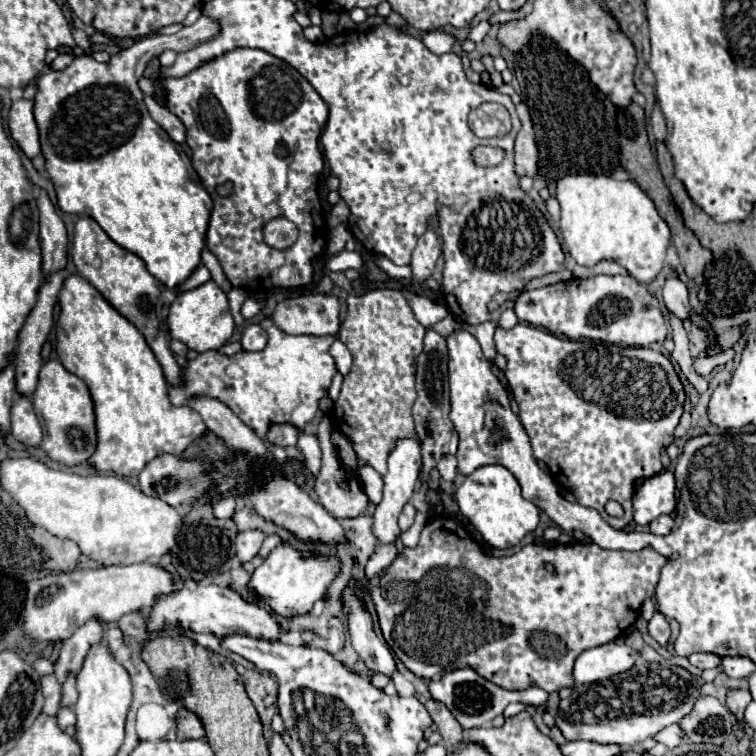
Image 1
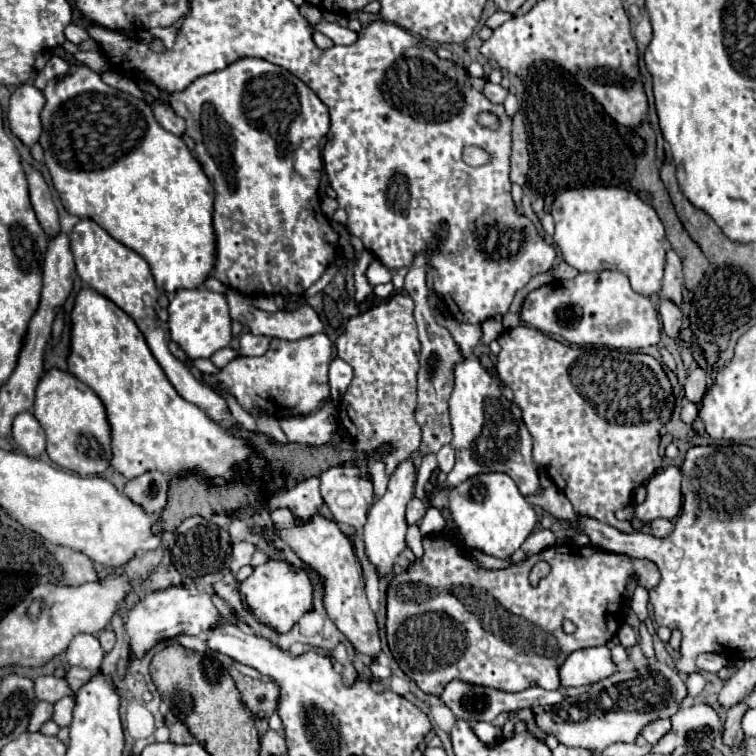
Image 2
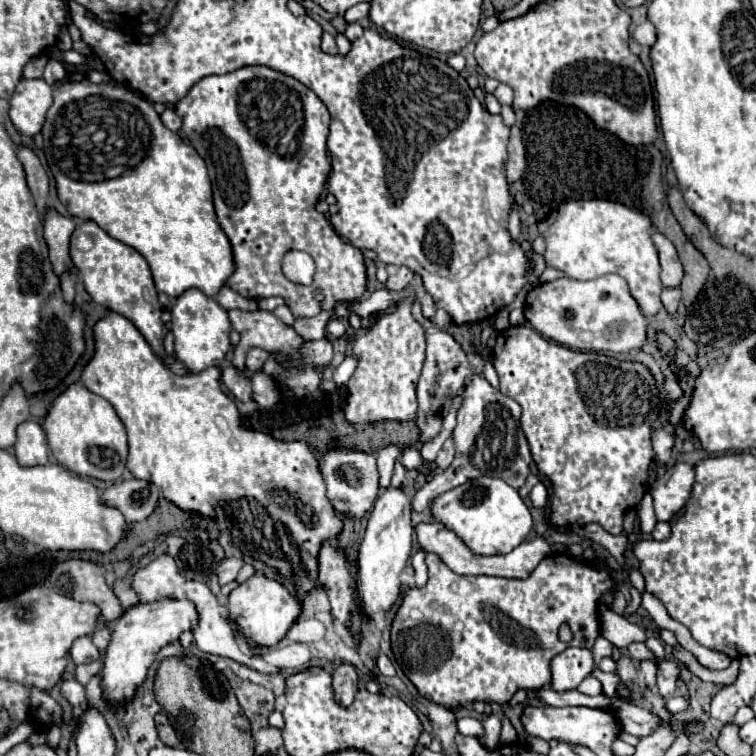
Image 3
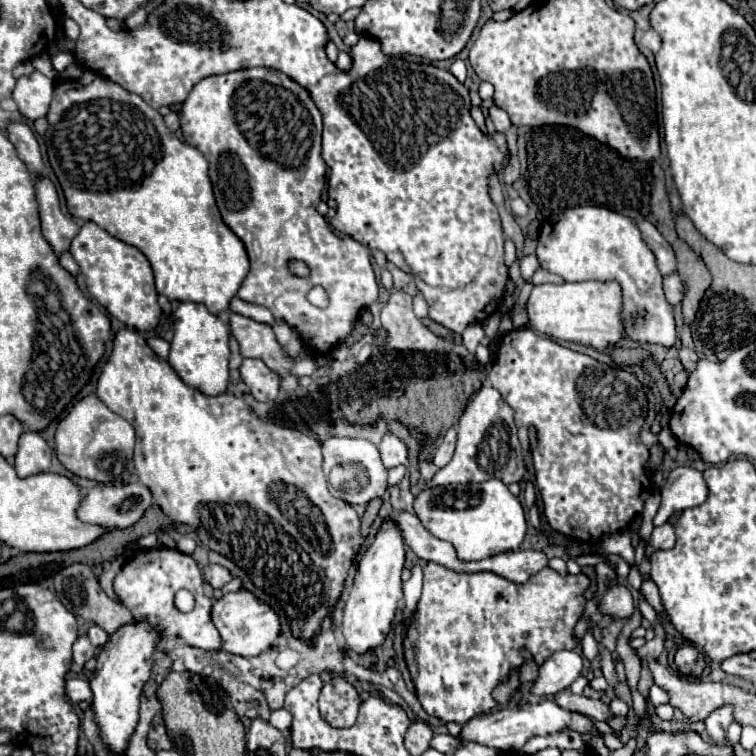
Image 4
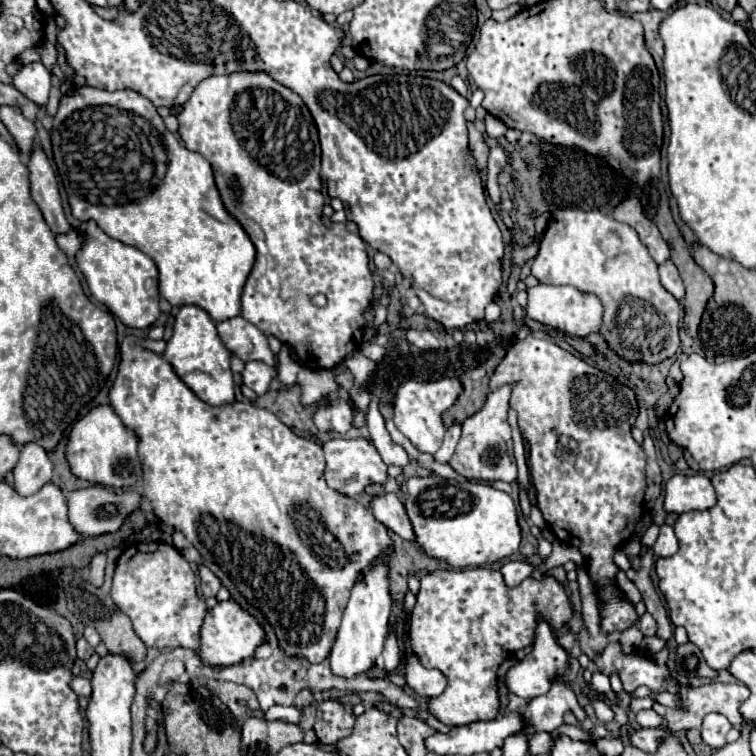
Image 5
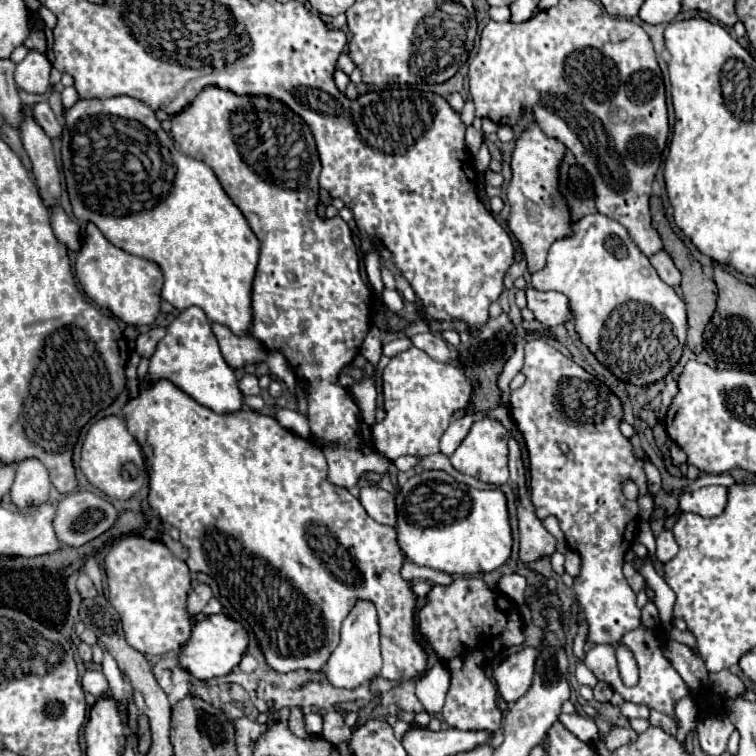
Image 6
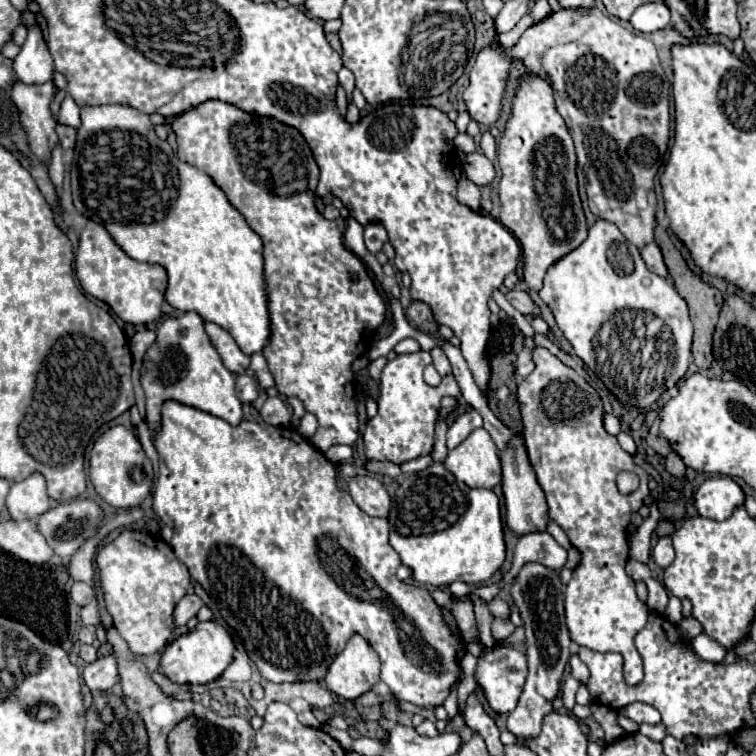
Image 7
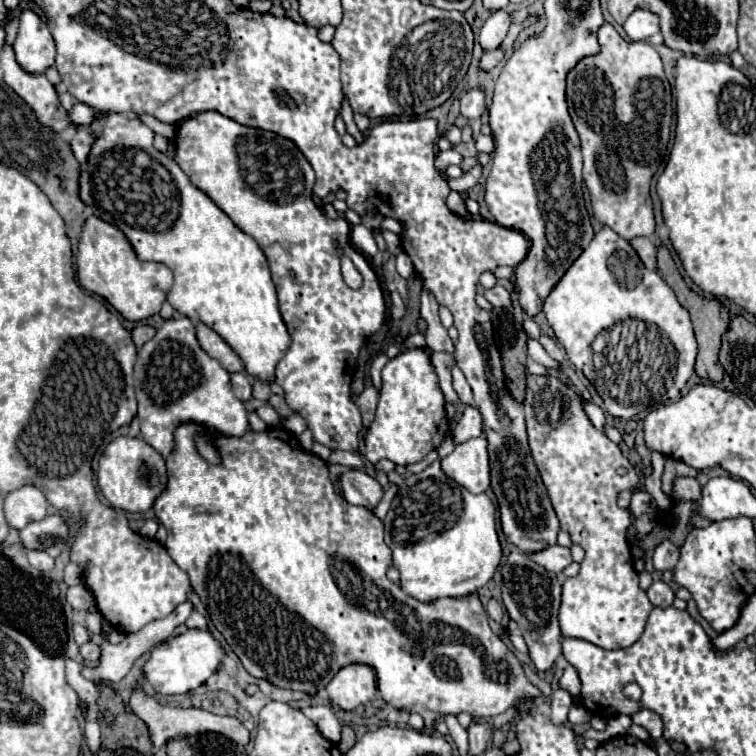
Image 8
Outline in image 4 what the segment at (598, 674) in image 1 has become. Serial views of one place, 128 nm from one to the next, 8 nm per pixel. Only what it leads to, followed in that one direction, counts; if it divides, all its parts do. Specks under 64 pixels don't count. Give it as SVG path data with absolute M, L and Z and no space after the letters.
M574 650L554 652L540 668L538 680L532 686L532 692L538 696L550 696L570 688L570 684L580 676L584 668L584 658Z

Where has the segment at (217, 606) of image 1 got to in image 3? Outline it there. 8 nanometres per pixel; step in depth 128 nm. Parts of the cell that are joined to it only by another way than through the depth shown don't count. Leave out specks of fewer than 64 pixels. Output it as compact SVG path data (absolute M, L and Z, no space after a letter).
M156 600L150 604L136 604L128 608L116 622L112 632L112 642L106 650L104 670L102 670L102 688L108 700L128 702L134 698L138 684L144 682L150 664L154 662L158 650L170 642L176 642L182 632L196 628L196 604L192 600Z

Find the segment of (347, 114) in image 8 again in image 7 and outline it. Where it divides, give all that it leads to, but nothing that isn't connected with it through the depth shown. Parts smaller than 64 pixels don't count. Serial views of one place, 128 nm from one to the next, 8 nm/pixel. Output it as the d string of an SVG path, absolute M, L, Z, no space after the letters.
M342 66L342 70L338 72L338 80L340 80L340 84L344 86L344 90L348 94L348 100L352 100L352 90L354 90L354 74L352 74L352 70Z

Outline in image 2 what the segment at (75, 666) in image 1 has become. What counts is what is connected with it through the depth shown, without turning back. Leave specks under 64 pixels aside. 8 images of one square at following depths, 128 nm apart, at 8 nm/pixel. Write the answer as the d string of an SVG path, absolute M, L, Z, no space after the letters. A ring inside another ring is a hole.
M76 634L66 648L66 660L70 666L82 666L92 672L98 672L102 658L104 650L100 646L100 640L92 634ZM64 696L64 700L58 700L54 704L54 722L58 726L68 726L72 720L72 708L74 708L74 700L70 696Z

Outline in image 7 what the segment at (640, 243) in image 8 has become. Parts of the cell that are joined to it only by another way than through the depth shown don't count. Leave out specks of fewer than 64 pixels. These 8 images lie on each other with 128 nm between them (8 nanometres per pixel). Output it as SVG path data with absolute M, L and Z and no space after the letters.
M652 242L652 244L648 244L648 246L642 248L642 258L644 258L648 270L656 272L656 274L662 276L662 278L668 278L668 268L666 268L666 264L664 264L662 252L660 252L660 248L658 248L656 242Z

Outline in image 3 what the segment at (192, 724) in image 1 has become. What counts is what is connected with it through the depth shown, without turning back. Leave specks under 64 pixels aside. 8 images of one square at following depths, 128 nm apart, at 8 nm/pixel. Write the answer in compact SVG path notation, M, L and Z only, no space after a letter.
M160 712L160 714L156 716L156 728L158 728L160 740L162 740L166 746L180 746L180 744L182 744L182 742L178 740L178 736L176 736L176 730L174 730L172 724L168 722L166 712Z

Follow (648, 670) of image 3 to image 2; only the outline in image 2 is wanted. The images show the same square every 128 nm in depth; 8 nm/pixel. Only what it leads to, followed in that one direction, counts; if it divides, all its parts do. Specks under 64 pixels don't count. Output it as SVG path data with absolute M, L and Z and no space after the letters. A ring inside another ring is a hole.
M636 588L634 590L634 596L632 596L632 602L630 602L630 608L634 610L634 614L640 620L644 620L648 616L648 590ZM642 624L642 626L640 626L640 646L644 654L648 656L648 660L654 660L655 653L653 648L652 636L648 632L645 624Z

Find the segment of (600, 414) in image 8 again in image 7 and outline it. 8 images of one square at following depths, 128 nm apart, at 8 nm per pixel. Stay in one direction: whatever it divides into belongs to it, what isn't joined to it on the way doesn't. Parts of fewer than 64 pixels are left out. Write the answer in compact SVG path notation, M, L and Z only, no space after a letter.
M604 414L604 428L608 434L620 434L622 432L622 424L620 424L620 418L612 416L612 414Z

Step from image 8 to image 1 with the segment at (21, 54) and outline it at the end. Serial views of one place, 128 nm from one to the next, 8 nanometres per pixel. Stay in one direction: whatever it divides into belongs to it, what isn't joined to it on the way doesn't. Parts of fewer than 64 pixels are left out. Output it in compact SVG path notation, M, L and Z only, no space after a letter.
M16 100L16 102L12 102L10 116L8 116L8 128L10 128L10 136L14 138L18 148L28 158L40 156L38 128L36 128L36 122L34 122L32 102L30 100Z

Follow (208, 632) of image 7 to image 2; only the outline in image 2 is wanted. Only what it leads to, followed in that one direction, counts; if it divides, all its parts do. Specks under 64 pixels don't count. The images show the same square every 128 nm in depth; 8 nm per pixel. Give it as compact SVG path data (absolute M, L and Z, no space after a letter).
M270 558L266 564L256 566L254 572L240 584L240 594L260 622L278 632L288 632L300 620L300 616L312 608L314 586L304 570L294 570L288 562Z

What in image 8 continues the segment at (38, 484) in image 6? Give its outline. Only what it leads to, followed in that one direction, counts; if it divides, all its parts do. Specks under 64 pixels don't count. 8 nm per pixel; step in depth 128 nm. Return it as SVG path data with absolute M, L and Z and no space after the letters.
M32 484L18 488L4 498L4 514L6 522L18 530L22 530L28 522L42 520L48 510L46 496Z

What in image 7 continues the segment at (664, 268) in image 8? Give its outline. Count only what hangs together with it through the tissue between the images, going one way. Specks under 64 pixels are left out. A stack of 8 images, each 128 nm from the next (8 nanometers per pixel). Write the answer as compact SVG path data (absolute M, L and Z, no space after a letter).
M656 226L656 244L660 246L662 254L664 254L664 262L668 266L668 272L674 280L674 286L678 290L678 294L686 300L688 308L690 308L690 320L694 324L694 342L692 342L692 358L694 358L694 364L698 368L708 368L710 362L712 362L712 334L714 334L714 326L716 326L716 320L718 320L718 312L720 312L720 306L722 306L722 294L718 288L706 284L702 280L700 274L694 274L684 256L680 254L680 250L672 244L670 236L666 230L660 230L660 226Z

